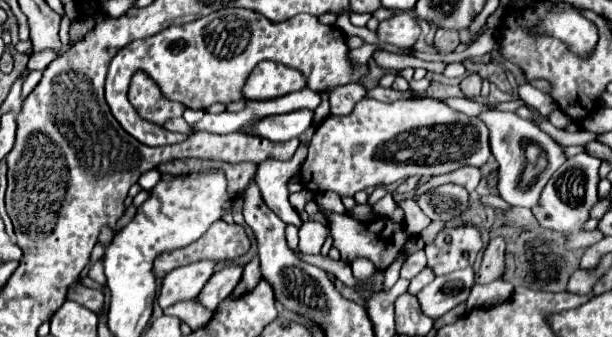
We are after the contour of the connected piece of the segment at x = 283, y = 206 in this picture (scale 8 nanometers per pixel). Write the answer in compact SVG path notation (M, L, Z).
M301 144L295 152L295 158L291 158L289 162L277 162L277 160L265 160L265 164L259 164L255 182L261 190L261 196L265 200L265 204L285 222L285 224L301 224L299 214L293 210L293 206L289 204L287 196L287 188L285 182L295 176L301 170L301 164L307 156L307 144Z

